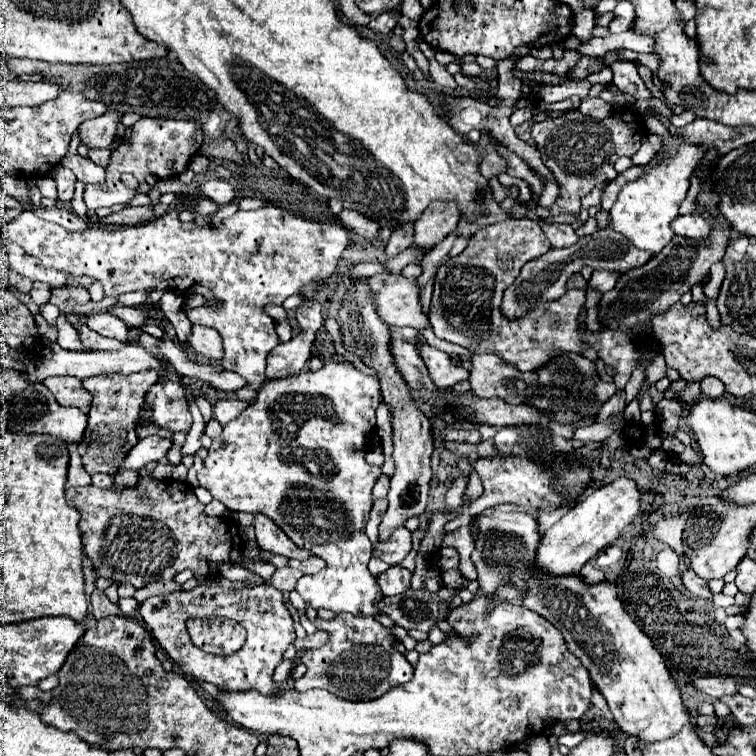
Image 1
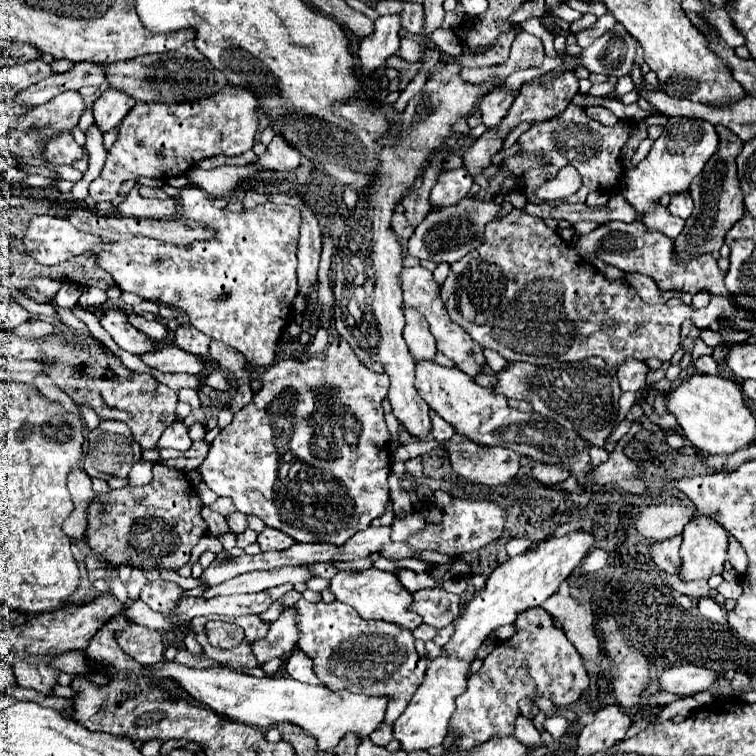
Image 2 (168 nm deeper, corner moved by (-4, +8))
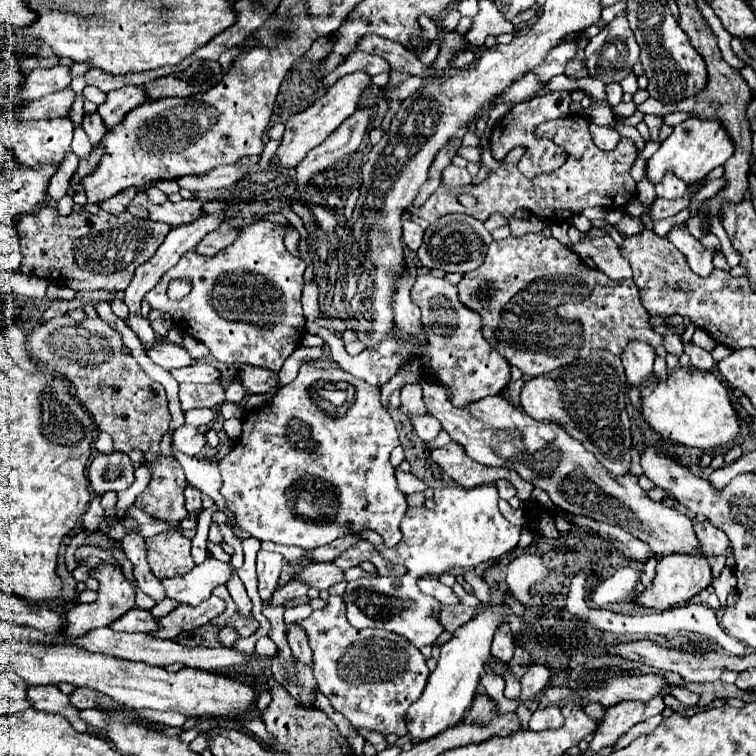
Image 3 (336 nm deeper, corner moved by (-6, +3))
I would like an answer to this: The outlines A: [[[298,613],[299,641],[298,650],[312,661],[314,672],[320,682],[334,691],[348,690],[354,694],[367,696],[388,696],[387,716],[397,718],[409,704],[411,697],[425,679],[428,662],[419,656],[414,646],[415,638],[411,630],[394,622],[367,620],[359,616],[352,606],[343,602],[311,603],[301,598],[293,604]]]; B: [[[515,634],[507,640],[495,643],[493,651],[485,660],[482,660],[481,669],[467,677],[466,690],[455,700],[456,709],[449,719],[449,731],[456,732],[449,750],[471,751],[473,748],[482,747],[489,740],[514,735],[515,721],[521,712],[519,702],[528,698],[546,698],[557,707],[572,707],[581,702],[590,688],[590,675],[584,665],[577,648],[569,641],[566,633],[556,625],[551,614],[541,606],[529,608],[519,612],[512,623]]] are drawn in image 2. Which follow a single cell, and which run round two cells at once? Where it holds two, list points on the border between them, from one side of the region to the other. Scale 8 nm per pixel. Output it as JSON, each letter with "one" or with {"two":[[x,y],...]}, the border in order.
{"A":"one","B":"one"}

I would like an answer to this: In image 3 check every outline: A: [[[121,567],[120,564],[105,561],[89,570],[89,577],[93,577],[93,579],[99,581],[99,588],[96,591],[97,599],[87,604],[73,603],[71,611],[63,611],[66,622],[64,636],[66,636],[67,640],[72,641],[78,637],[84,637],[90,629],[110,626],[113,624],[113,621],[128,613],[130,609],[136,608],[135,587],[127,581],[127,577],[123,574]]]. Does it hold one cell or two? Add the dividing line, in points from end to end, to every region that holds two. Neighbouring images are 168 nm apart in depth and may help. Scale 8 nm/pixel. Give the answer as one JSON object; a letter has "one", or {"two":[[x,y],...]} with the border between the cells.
{"A":"one"}

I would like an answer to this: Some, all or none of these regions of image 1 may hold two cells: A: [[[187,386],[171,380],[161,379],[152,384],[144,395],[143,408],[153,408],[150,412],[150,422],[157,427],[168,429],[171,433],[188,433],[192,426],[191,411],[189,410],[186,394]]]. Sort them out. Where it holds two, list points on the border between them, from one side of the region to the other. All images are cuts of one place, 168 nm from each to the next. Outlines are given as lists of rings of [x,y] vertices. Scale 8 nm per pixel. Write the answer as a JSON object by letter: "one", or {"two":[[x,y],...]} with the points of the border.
{"A":"one"}

